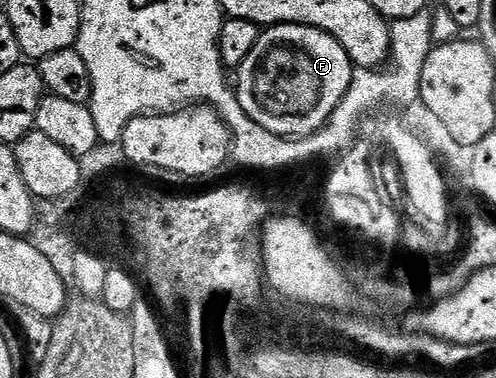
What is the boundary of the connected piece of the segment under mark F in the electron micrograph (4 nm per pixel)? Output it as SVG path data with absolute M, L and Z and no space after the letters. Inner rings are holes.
M277 22L275 26L261 29L254 48L250 48L250 56L246 56L246 60L242 60L242 64L235 71L236 99L242 104L246 116L262 124L262 128L283 138L307 138L321 130L338 108L350 86L353 69L348 53L344 51L342 44L338 44L338 40L334 40L334 36L313 26Z

